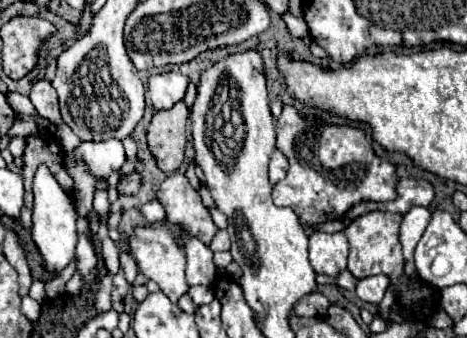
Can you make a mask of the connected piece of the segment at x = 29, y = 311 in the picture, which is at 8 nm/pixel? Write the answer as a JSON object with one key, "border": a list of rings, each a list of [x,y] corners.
{"border":[[[23,297],[23,303],[21,303],[21,313],[29,319],[29,321],[37,321],[39,319],[39,311],[41,311],[41,305],[31,299],[31,297]]]}

